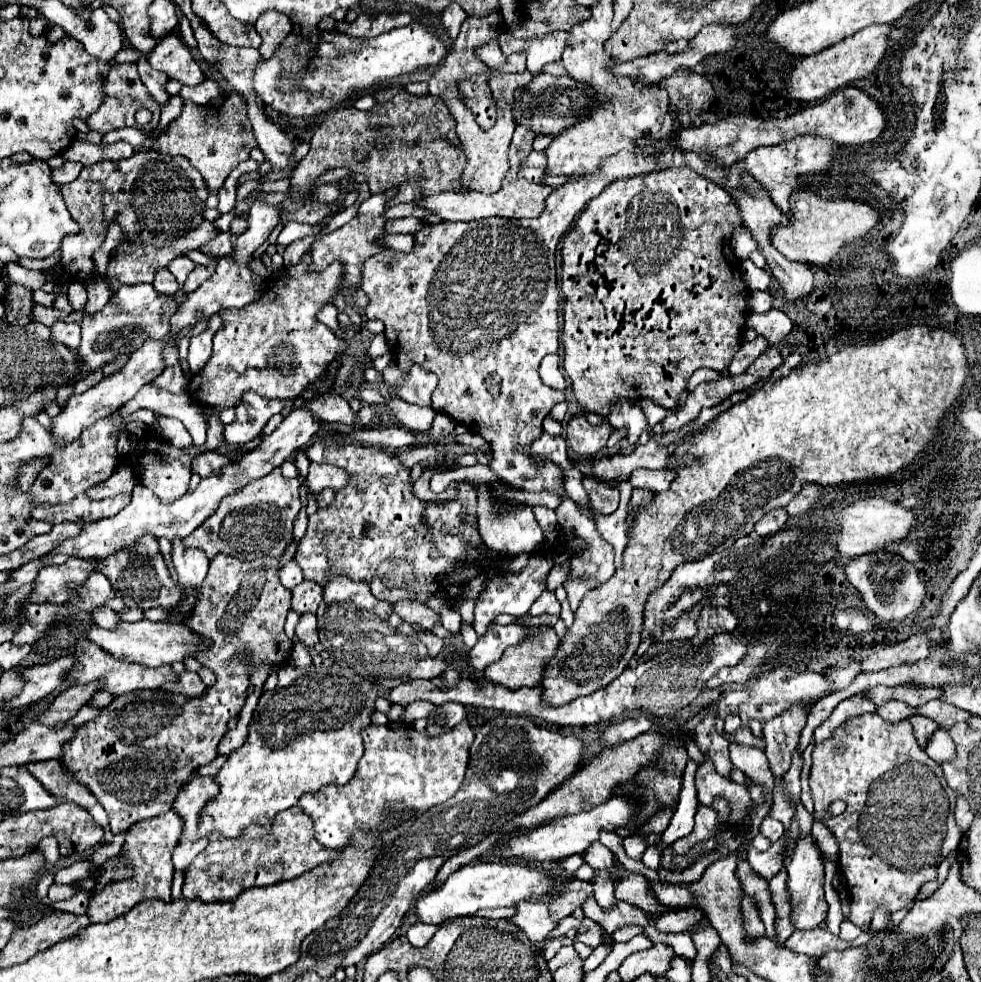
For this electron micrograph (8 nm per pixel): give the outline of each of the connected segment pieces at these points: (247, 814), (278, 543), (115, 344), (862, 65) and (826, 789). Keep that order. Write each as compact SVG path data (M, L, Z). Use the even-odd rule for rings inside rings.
M286 665L278 671L278 685L272 691L264 691L258 699L258 707L254 711L250 723L250 735L246 743L230 753L226 765L218 771L216 781L220 785L220 795L212 799L200 817L200 835L218 831L226 837L238 837L242 827L250 823L260 823L270 827L276 813L290 809L298 803L302 793L318 791L326 785L346 785L356 773L356 765L364 755L362 729L372 723L374 701L378 697L376 685L366 679L354 675L340 665L332 665L330 669L316 671L314 667L302 669Z
M280 467L272 469L266 477L252 481L240 493L224 497L216 513L200 525L192 537L184 537L182 543L186 549L202 549L208 559L214 559L218 553L232 555L240 561L252 561L258 557L278 557L292 541L292 523L300 511L300 485L302 479L286 479L280 473Z
M152 283L122 285L102 311L94 313L92 319L82 321L82 343L78 347L78 355L84 363L80 367L80 373L86 375L90 371L96 371L100 365L114 361L118 355L134 353L136 349L140 349L140 345L144 345L146 339L158 341L168 333L168 319L172 317L172 313L176 313L176 309L178 303L164 301L164 295L156 293Z
M872 25L862 29L860 33L846 37L844 41L814 53L810 57L802 57L796 67L788 73L788 85L786 91L792 99L800 99L800 101L814 101L814 99L824 99L830 93L836 93L838 89L866 79L868 75L874 73L874 69L880 65L880 61L884 59L886 51L888 51L888 39L892 33L892 25Z
M860 715L846 721L828 741L814 747L810 789L816 805L814 819L822 821L840 845L838 869L852 901L848 919L858 927L870 925L878 907L884 907L888 913L910 907L920 887L936 879L944 841L950 841L950 847L960 845L962 833L954 821L956 793L948 789L940 765L918 747L910 721L890 723L880 715ZM836 799L846 803L846 811L828 817L828 807Z

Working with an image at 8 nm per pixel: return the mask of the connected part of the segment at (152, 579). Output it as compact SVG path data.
M146 535L140 537L136 549L122 549L114 555L108 555L100 563L100 573L104 573L112 581L112 587L116 589L118 597L122 597L128 607L136 605L140 609L150 609L150 607L176 607L180 603L180 591L176 585L172 585L172 579L166 573L164 563L156 561L156 549L158 549L156 539Z

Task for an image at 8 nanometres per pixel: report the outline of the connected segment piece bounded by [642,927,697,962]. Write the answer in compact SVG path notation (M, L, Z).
M646 927L642 931L644 937L648 937L653 944L665 943L673 948L677 955L684 956L692 962L697 956L697 950L689 932L684 931L680 933L660 933L654 927Z

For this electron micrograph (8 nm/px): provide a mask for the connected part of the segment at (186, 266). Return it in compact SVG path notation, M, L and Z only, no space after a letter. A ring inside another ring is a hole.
M178 257L178 259L174 259L172 263L170 263L170 271L174 273L174 277L176 277L176 281L182 285L184 281L186 281L186 277L188 277L188 273L194 269L194 261L190 259L190 257Z

